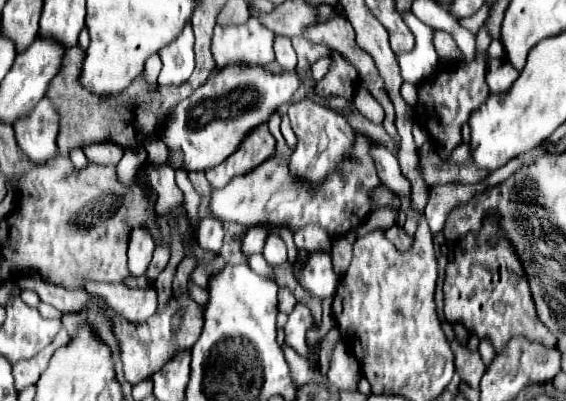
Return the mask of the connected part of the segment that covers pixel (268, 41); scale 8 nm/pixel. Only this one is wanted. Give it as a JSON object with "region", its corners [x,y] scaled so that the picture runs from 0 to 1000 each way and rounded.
{"region":[[[452,45],[431,65],[382,65],[378,70],[378,150],[385,170],[417,160],[470,165],[484,150],[484,80],[470,75]]]}

